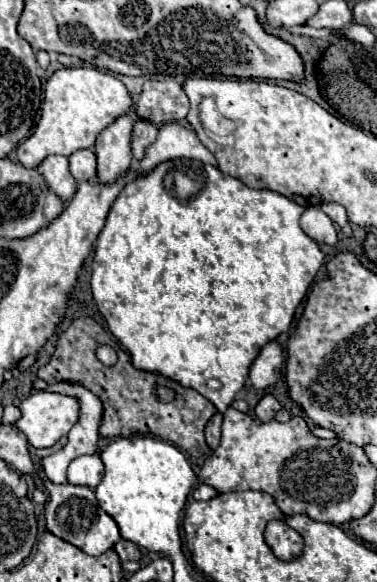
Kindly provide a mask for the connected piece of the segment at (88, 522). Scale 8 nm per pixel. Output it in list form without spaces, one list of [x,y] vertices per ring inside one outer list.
[[[47,484],[49,502],[45,506],[45,520],[47,530],[73,546],[81,548],[89,556],[99,556],[113,548],[113,544],[121,538],[117,522],[99,508],[95,492],[87,486],[73,486],[73,484]]]

